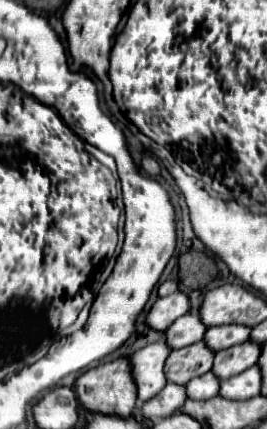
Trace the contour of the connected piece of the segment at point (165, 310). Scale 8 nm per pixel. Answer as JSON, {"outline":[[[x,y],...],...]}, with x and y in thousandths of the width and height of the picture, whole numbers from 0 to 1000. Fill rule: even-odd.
{"outline":[[[655,678],[648,688],[603,692],[581,702],[581,711],[566,716],[566,725],[551,734],[551,758],[573,767],[618,772],[648,758],[655,744],[708,730],[708,720],[715,720],[715,702],[708,702],[700,683]]]}

